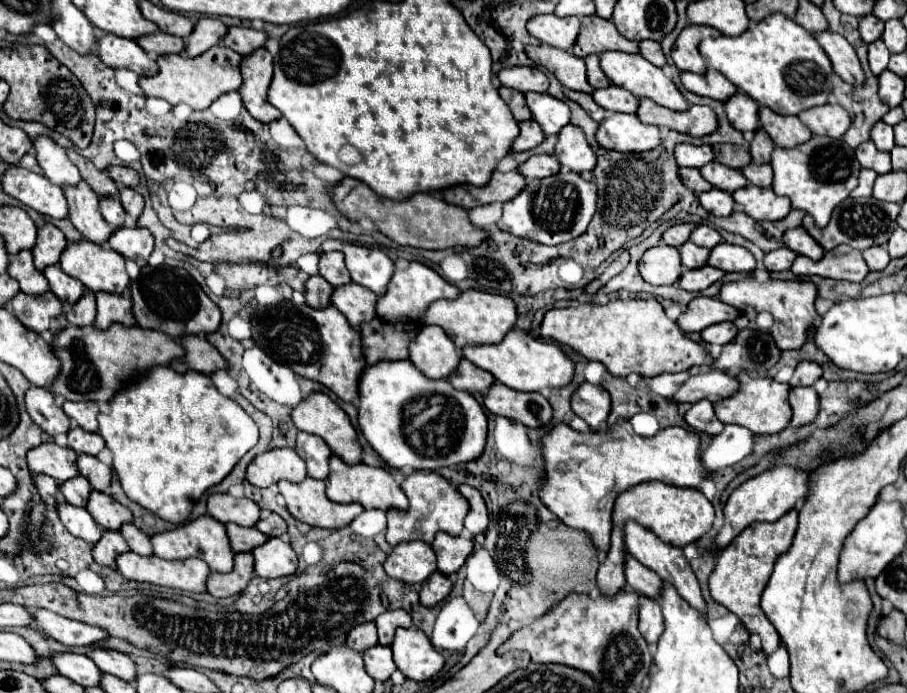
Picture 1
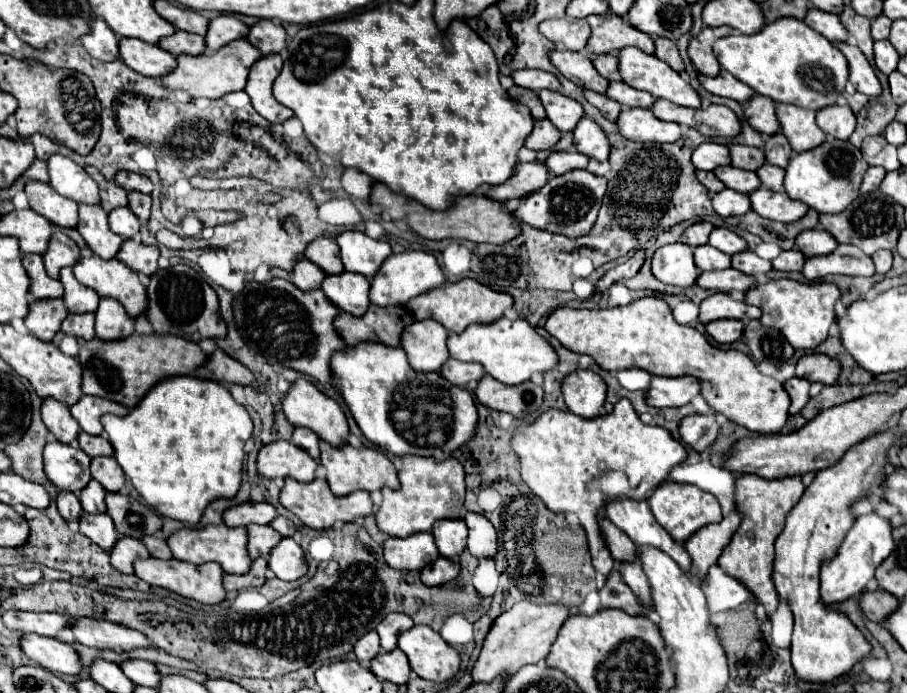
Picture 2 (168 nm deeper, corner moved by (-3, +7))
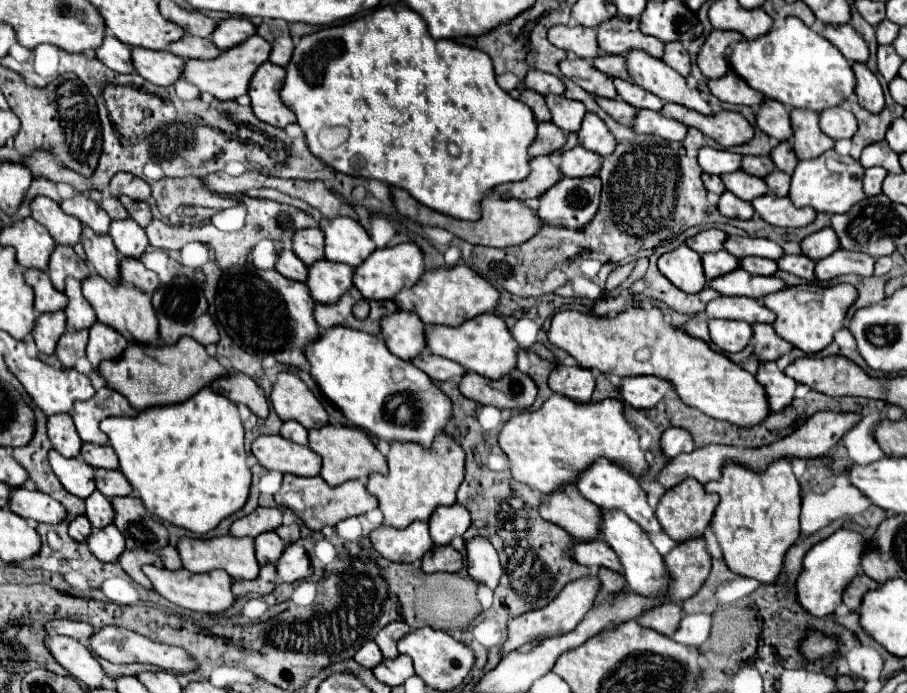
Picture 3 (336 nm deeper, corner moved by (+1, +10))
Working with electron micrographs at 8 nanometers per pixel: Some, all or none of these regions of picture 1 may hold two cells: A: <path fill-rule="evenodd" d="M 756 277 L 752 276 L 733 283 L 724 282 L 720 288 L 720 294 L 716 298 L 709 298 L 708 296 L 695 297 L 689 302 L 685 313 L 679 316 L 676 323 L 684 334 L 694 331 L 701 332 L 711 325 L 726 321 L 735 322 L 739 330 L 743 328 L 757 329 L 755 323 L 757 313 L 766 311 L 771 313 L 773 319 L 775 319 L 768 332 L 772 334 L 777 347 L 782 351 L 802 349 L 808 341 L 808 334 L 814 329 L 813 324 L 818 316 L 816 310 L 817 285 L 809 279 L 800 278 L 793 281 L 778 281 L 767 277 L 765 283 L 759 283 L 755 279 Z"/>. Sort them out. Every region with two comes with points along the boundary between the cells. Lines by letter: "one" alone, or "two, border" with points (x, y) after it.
A: two, border (717, 298), (739, 310), (739, 315), (735, 321)

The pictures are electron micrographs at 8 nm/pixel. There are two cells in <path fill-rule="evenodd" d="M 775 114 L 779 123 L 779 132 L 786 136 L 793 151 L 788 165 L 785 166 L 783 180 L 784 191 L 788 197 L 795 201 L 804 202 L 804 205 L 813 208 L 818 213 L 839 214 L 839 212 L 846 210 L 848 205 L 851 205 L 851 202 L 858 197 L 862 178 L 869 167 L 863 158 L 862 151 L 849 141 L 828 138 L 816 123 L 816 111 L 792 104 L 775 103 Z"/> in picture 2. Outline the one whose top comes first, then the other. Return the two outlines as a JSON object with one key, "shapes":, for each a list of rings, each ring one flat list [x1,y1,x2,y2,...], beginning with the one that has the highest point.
{"shapes":[[[775,103,775,114,779,132,786,136,793,153,812,150,828,139,816,123,816,111,792,104]],[[828,138,812,150,792,153,785,166,784,191,789,198,804,202,804,205,818,213,839,214,858,197,862,178,868,167,862,151,851,142]]]}

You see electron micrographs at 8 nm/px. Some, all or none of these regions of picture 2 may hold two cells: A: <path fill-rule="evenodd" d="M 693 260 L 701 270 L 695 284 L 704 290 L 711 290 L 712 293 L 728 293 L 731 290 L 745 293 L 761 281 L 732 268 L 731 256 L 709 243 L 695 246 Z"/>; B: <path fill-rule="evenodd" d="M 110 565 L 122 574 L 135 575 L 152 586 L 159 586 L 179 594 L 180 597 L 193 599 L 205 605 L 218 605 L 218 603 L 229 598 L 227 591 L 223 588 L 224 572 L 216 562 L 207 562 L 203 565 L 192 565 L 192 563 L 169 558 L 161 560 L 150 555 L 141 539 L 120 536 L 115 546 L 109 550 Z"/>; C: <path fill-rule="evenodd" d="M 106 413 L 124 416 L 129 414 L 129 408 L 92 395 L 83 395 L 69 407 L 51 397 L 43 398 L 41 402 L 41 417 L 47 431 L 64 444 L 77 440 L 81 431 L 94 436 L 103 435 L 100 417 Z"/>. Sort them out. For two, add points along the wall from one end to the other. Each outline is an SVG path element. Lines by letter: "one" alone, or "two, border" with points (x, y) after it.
A: two, border (730, 267), (715, 270), (709, 269), (701, 272)
B: two, border (150, 556), (137, 557), (132, 562), (134, 574)
C: two, border (69, 407), (69, 412), (81, 430)

